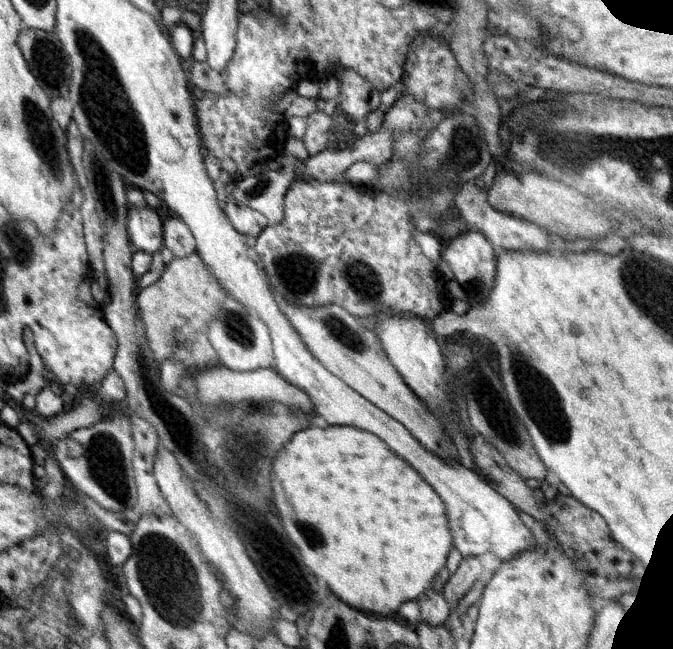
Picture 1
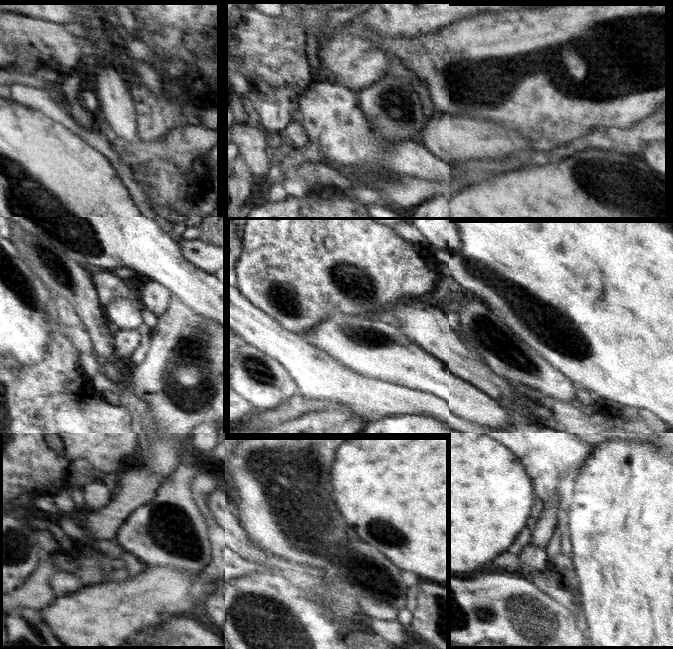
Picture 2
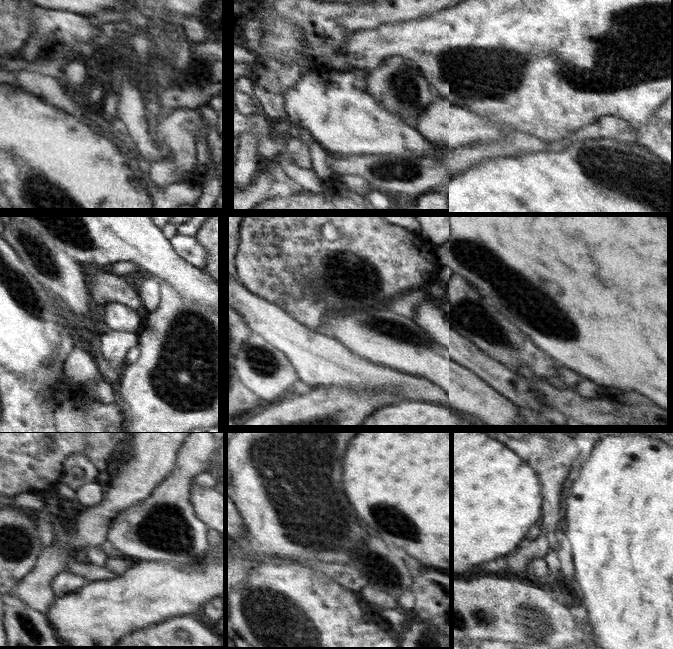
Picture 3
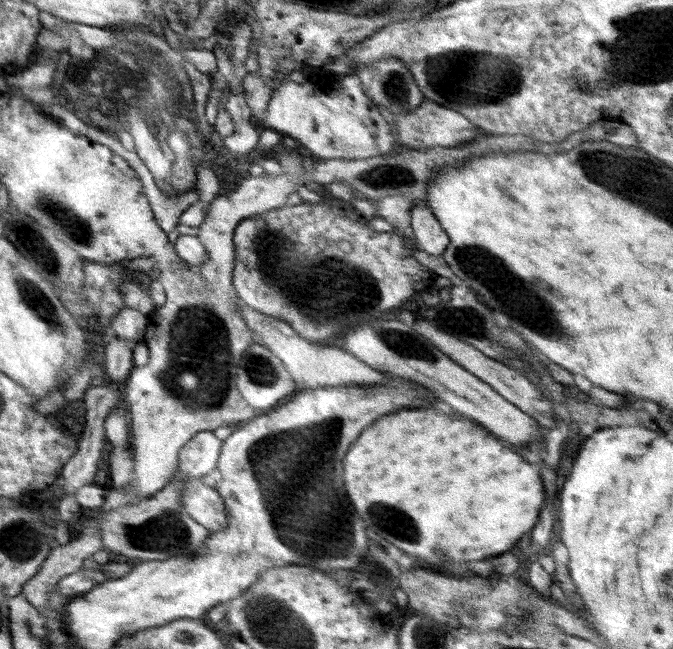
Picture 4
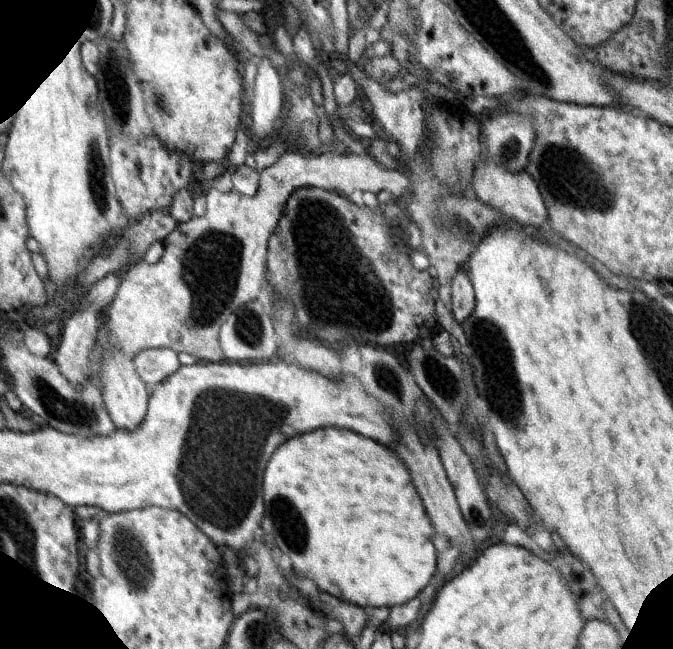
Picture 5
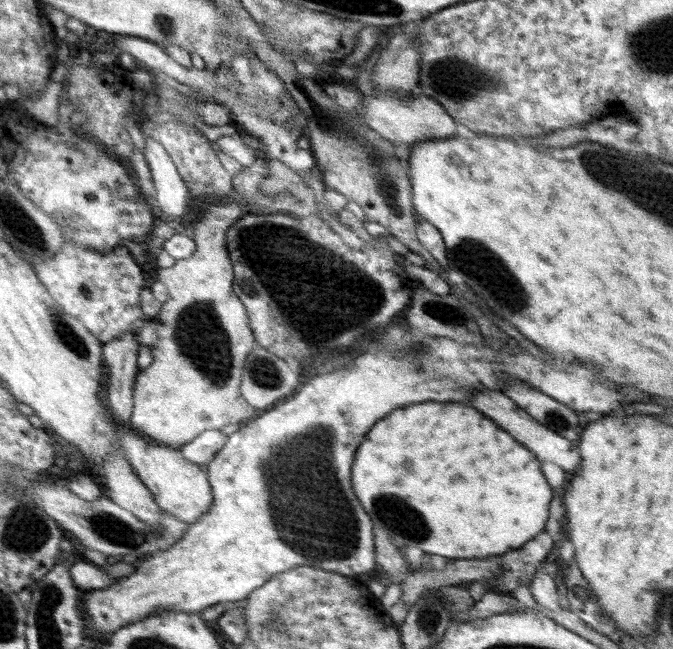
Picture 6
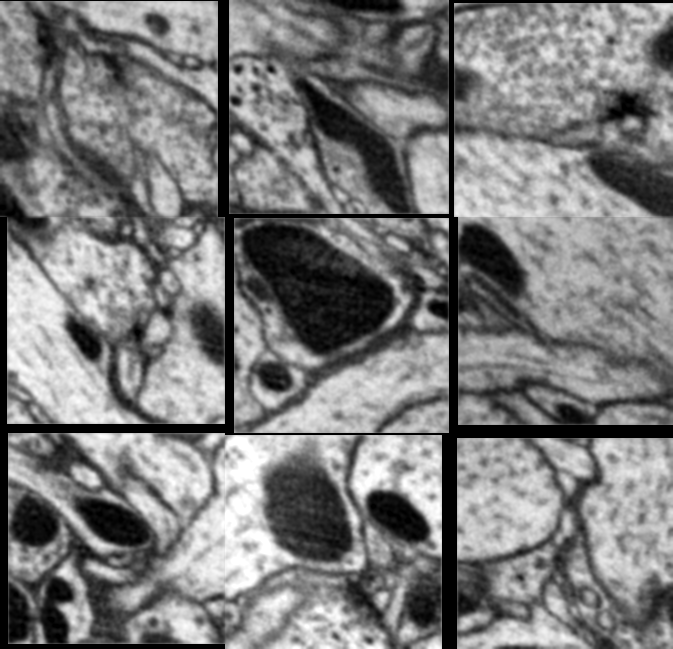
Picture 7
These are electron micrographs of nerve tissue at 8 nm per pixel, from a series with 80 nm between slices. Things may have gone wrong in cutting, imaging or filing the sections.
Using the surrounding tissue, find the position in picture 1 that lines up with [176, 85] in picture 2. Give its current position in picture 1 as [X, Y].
[282, 42]

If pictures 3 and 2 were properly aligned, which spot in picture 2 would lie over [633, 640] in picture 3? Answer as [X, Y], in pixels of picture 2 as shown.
[630, 636]

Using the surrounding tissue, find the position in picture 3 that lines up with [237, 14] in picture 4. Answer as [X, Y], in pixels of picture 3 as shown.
[246, 6]

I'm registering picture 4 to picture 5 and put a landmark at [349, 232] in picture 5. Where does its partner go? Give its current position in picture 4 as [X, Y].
[300, 238]

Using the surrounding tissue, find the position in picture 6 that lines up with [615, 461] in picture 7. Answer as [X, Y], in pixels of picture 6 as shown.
[607, 457]

